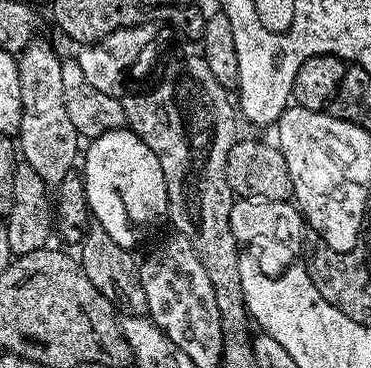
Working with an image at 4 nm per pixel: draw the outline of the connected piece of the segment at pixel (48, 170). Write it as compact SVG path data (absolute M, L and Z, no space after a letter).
M35 38L18 54L17 61L23 107L17 148L25 163L33 166L48 186L58 186L65 174L76 167L81 152L79 131L69 122L69 110L65 110L65 86L61 83L63 60L45 41Z

